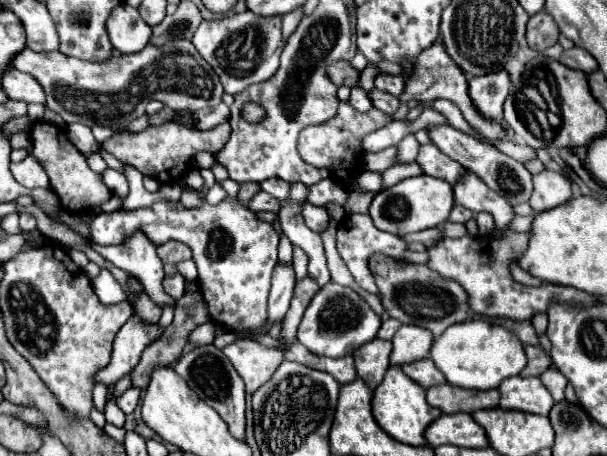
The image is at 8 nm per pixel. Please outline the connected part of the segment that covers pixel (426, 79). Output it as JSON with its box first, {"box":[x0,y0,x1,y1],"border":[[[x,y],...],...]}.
{"box":[400,38,508,144],"border":[[[438,38],[432,46],[428,46],[424,52],[420,52],[420,56],[416,58],[416,64],[414,64],[414,74],[412,78],[406,80],[406,88],[400,96],[402,102],[408,102],[408,100],[418,100],[418,102],[432,102],[436,98],[448,98],[452,100],[454,104],[458,104],[458,108],[462,110],[464,118],[468,120],[468,124],[488,142],[496,144],[500,140],[504,140],[508,136],[506,128],[502,126],[500,120],[484,120],[484,116],[480,116],[476,112],[476,104],[472,104],[470,96],[468,96],[468,80],[464,76],[464,72],[460,72],[460,68],[456,68],[454,60],[450,60],[448,52],[444,52],[444,42]]]}

